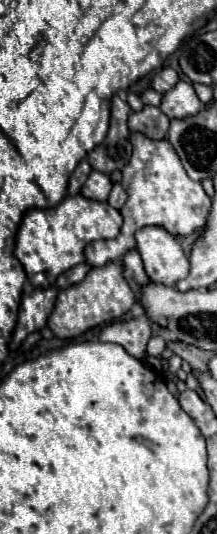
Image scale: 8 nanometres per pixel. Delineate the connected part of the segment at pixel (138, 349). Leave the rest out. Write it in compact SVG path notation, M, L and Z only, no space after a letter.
M146 316L142 318L134 318L128 322L114 322L110 326L106 326L98 340L100 342L114 342L114 344L122 344L122 348L138 358L140 362L146 360L146 344L150 340L152 332L150 332L150 320Z

